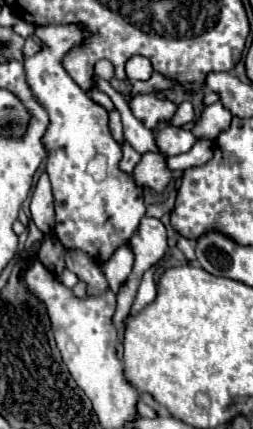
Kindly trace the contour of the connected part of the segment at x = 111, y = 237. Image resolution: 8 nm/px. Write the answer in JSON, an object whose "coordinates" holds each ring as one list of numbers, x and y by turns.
{"coordinates":[[45,25,37,27,35,35,45,47,33,57,25,57,23,67,27,85,49,113,43,145,47,147,47,173,55,197,55,235,67,249,79,249,97,261,105,261,117,247,129,245,137,233,139,221,145,215,143,189,135,185,131,175,119,171,121,147,111,137,109,113,67,75,61,63,65,53,87,37,87,31,81,25]]}

